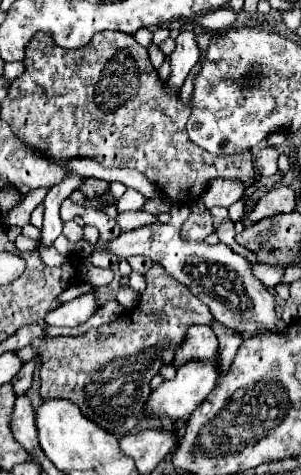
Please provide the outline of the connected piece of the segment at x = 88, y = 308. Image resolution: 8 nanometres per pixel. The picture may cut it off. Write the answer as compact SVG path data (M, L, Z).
M89 291L57 309L47 313L45 323L47 325L57 325L57 327L79 327L85 323L91 315L95 315L99 309L99 299L95 291Z

